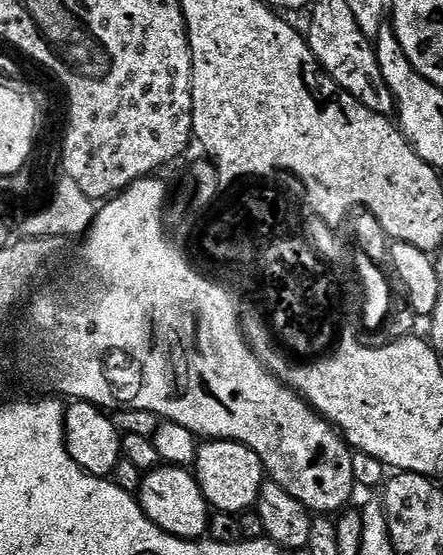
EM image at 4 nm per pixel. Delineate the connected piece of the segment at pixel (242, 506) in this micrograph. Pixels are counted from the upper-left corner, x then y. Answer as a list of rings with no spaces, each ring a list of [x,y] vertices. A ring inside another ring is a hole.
[[[208,439],[197,449],[194,474],[209,508],[217,512],[237,517],[243,511],[251,512],[259,501],[259,491],[266,482],[264,462],[245,443],[235,443],[232,439]]]

